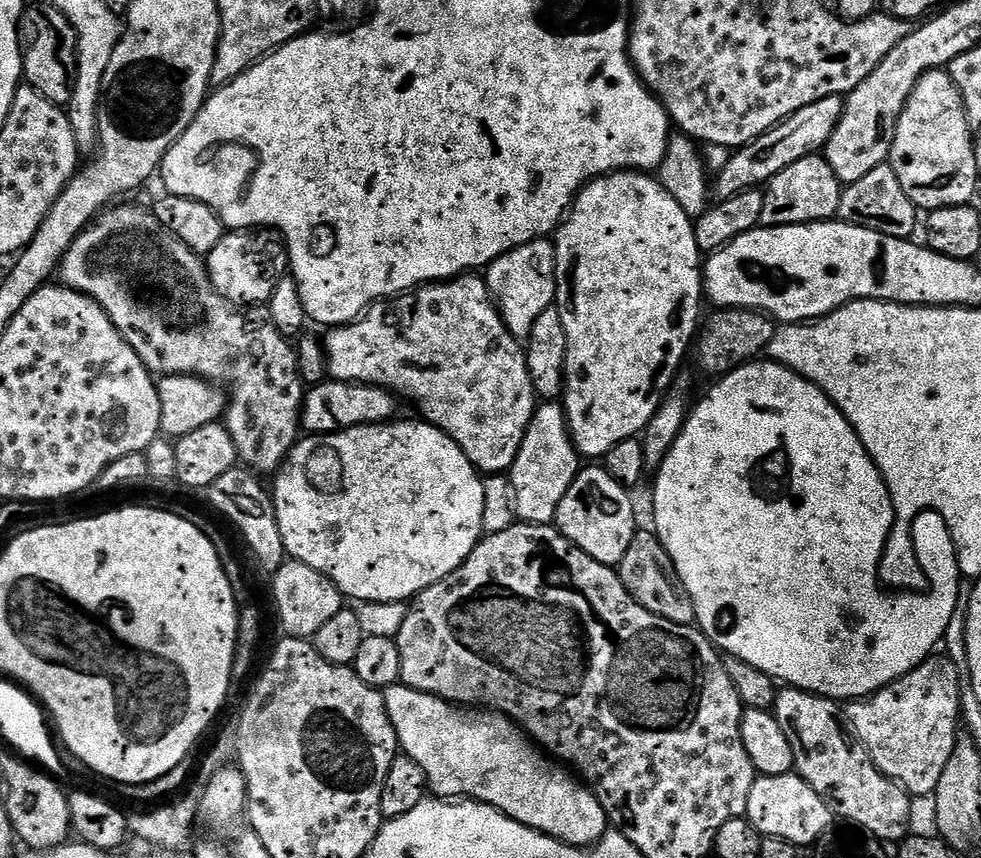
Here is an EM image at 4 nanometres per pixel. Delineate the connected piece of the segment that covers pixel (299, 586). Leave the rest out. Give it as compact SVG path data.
M291 558L285 559L284 565L278 571L271 573L272 600L276 603L276 616L280 624L285 628L289 637L297 640L311 641L345 607L346 597L344 593L326 578L326 574L318 574L314 566L306 566L306 562L298 562Z

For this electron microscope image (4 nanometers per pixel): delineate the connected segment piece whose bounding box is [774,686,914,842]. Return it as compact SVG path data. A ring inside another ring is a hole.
M784 686L777 691L774 715L794 750L795 771L839 819L840 816L844 819L841 821L851 822L880 842L900 842L909 835L913 797L895 780L885 776L872 763L868 751L849 735L838 715L837 701L802 688Z

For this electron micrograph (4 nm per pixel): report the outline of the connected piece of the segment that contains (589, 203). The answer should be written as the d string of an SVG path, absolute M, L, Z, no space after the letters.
M638 171L609 172L607 176L598 176L595 180L588 181L588 183L581 188L578 195L576 195L576 199L573 200L566 219L561 223L558 231L555 233L554 243L556 245L556 302L554 306L562 314L562 326L566 326L566 342L568 343L566 366L564 367L564 394L562 397L564 412L568 416L568 432L571 433L572 441L581 457L588 458L588 456L596 456L596 458L602 458L607 452L614 450L614 446L618 446L618 442L637 439L654 418L654 414L659 410L661 404L663 404L666 393L673 387L673 385L671 386L672 379L675 378L676 371L679 370L680 363L683 362L684 355L688 352L688 343L690 343L691 340L693 343L694 337L698 332L698 325L702 320L702 315L700 316L700 300L702 301L702 297L704 296L704 286L702 283L702 253L696 241L693 217L688 216L686 210L682 210L682 206L678 206L678 202L674 202L674 198L664 189L663 184L660 183L655 175Z

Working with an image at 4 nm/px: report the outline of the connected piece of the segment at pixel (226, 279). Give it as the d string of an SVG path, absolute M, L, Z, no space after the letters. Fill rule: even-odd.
M232 230L225 234L206 257L208 277L222 299L233 306L267 305L274 286L289 271L288 249L275 230Z

